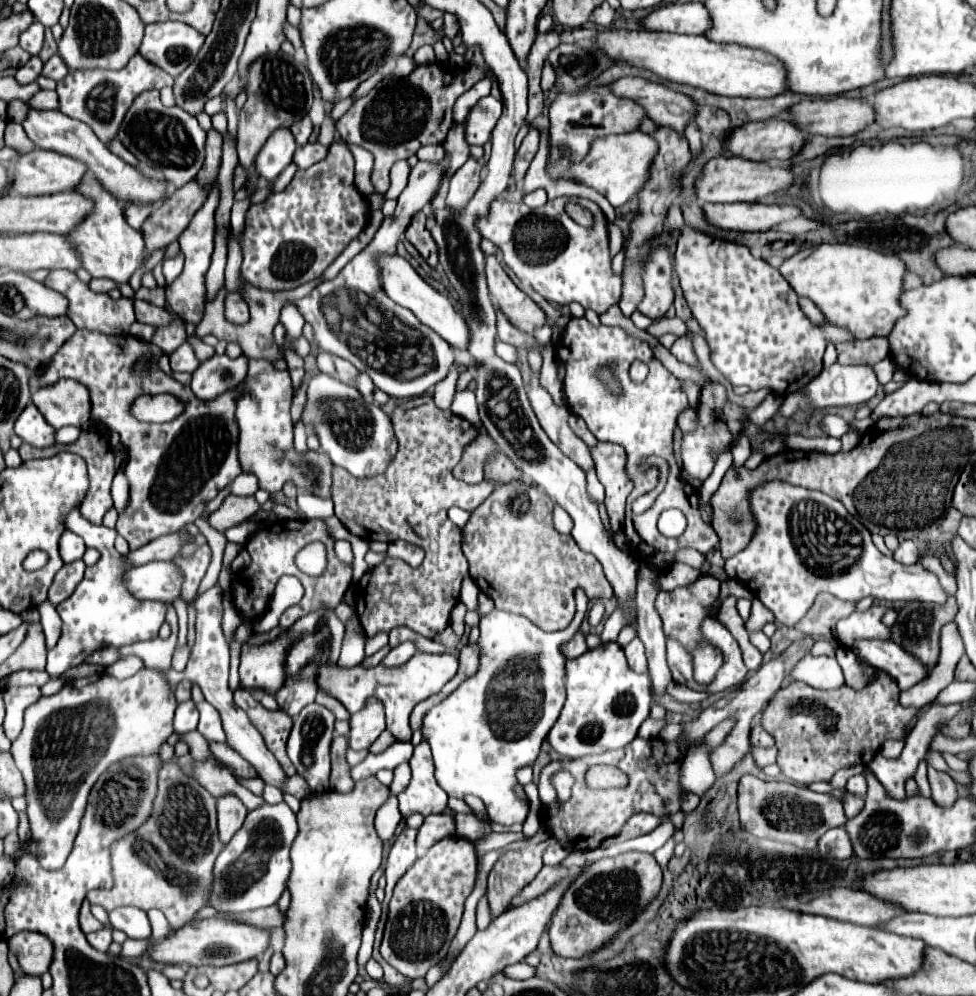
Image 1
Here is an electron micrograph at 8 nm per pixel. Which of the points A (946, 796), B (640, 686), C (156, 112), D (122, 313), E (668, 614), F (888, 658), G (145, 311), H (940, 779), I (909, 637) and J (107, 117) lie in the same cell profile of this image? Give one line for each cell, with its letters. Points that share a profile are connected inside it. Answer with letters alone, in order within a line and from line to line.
A H
B
C
D
E
F
G
I
J

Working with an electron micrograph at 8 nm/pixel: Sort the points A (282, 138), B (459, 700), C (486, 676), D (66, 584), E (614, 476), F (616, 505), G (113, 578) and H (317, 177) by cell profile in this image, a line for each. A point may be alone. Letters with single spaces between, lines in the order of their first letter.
A
B C
D
E F
G
H

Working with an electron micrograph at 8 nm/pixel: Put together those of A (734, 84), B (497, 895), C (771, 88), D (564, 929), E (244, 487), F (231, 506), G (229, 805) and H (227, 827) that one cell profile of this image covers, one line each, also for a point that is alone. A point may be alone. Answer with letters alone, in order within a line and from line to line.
A C
B
D
E
F
G H

